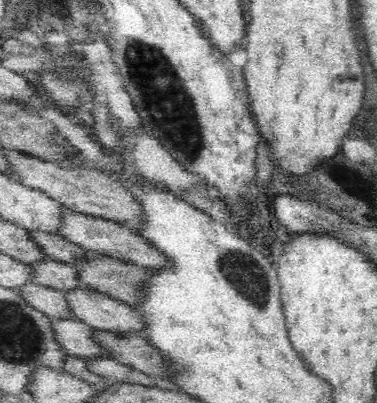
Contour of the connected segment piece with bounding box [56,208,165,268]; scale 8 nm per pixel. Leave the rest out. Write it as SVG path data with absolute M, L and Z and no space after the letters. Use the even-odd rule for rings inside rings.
M61 209L57 215L56 232L64 240L80 245L84 250L104 252L106 255L115 255L130 263L136 263L143 267L160 266L165 259L154 251L142 237L138 237L132 227L68 209Z

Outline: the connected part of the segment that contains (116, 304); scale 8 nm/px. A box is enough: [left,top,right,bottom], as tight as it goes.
[64,285,140,332]

